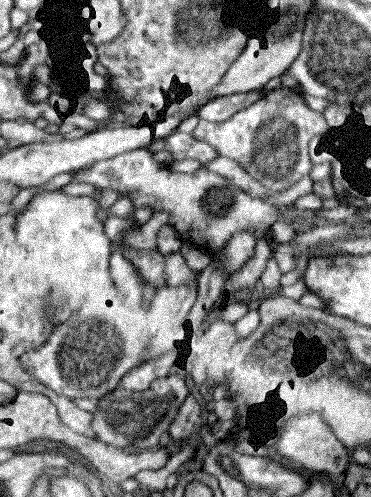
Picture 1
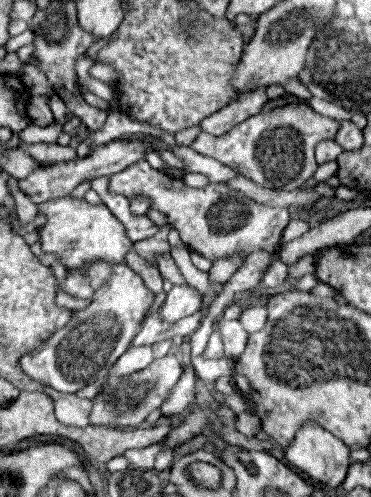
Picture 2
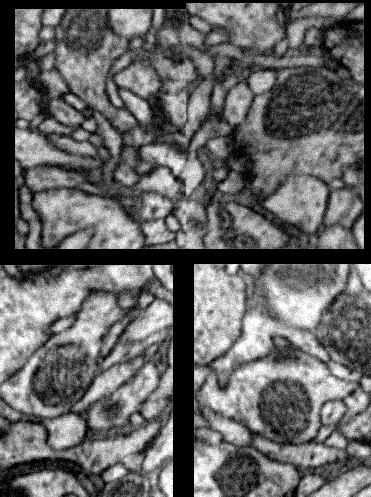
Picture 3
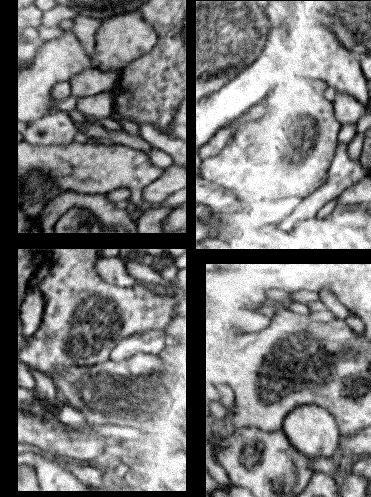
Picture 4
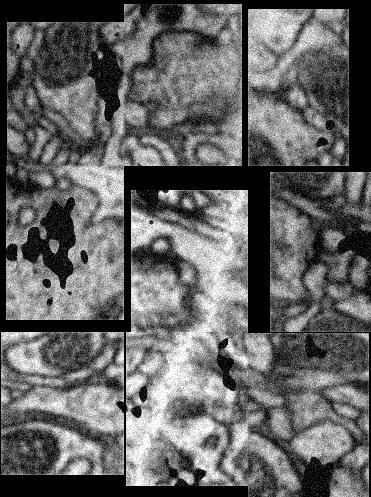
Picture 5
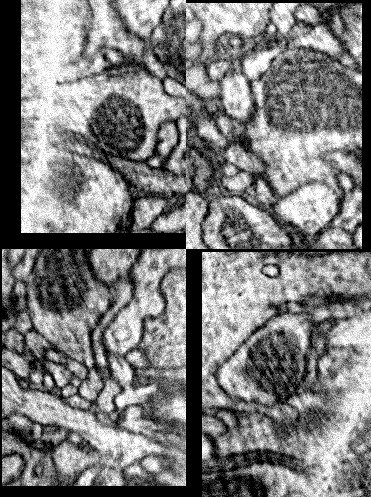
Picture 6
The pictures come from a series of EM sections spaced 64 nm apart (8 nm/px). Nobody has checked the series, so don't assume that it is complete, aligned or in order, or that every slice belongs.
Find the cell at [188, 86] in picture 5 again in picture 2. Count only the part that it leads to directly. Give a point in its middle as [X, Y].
[173, 57]

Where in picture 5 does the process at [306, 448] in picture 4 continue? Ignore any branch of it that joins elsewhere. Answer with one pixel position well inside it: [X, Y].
[323, 444]

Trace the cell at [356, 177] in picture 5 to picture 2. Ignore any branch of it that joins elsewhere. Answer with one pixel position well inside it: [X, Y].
[327, 150]

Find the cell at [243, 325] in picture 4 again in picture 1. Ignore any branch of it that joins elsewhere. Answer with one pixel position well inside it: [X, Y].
[245, 326]

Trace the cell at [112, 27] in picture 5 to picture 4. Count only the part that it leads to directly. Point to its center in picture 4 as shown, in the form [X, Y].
[124, 41]

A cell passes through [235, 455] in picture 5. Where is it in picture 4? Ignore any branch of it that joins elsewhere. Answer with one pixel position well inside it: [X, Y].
[268, 464]

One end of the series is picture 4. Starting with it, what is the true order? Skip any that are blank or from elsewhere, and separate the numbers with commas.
4, 1, 2, 3, 6, 5

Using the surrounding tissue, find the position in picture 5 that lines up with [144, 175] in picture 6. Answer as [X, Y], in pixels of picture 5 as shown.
[332, 210]

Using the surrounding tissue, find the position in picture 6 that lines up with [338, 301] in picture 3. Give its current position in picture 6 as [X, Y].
[166, 8]

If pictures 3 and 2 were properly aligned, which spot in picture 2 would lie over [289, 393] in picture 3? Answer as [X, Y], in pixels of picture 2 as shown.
[283, 139]

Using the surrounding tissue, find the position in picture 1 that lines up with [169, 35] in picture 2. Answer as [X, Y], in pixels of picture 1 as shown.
[176, 30]

